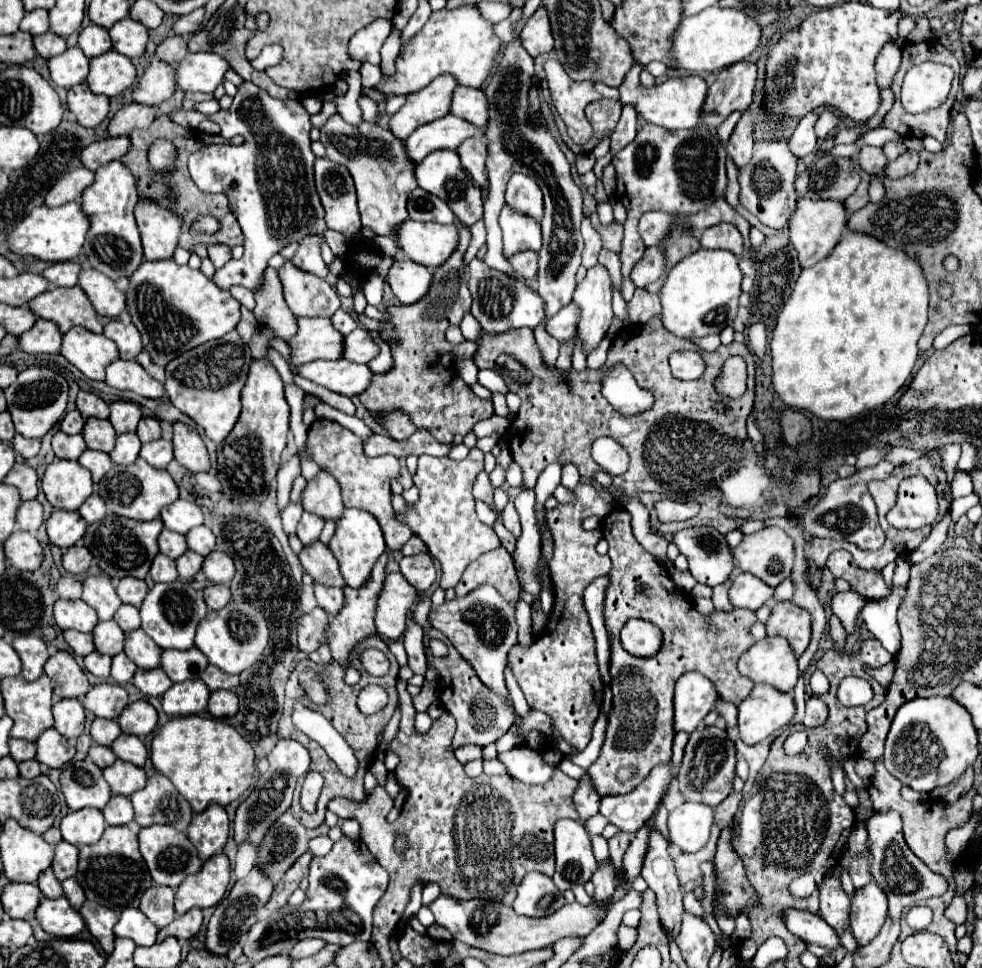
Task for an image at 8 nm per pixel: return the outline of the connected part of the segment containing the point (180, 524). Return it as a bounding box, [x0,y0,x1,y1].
[160,499,202,535]

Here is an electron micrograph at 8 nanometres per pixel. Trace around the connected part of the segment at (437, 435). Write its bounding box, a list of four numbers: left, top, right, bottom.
[360,221,494,443]

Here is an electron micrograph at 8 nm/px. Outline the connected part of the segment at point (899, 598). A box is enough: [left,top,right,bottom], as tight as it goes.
[860,587,906,655]

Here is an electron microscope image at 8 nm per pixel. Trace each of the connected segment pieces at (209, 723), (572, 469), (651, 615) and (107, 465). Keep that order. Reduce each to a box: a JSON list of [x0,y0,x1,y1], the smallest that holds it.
[[150,717,254,813],[562,465,580,489],[588,509,756,795],[78,449,114,483]]

